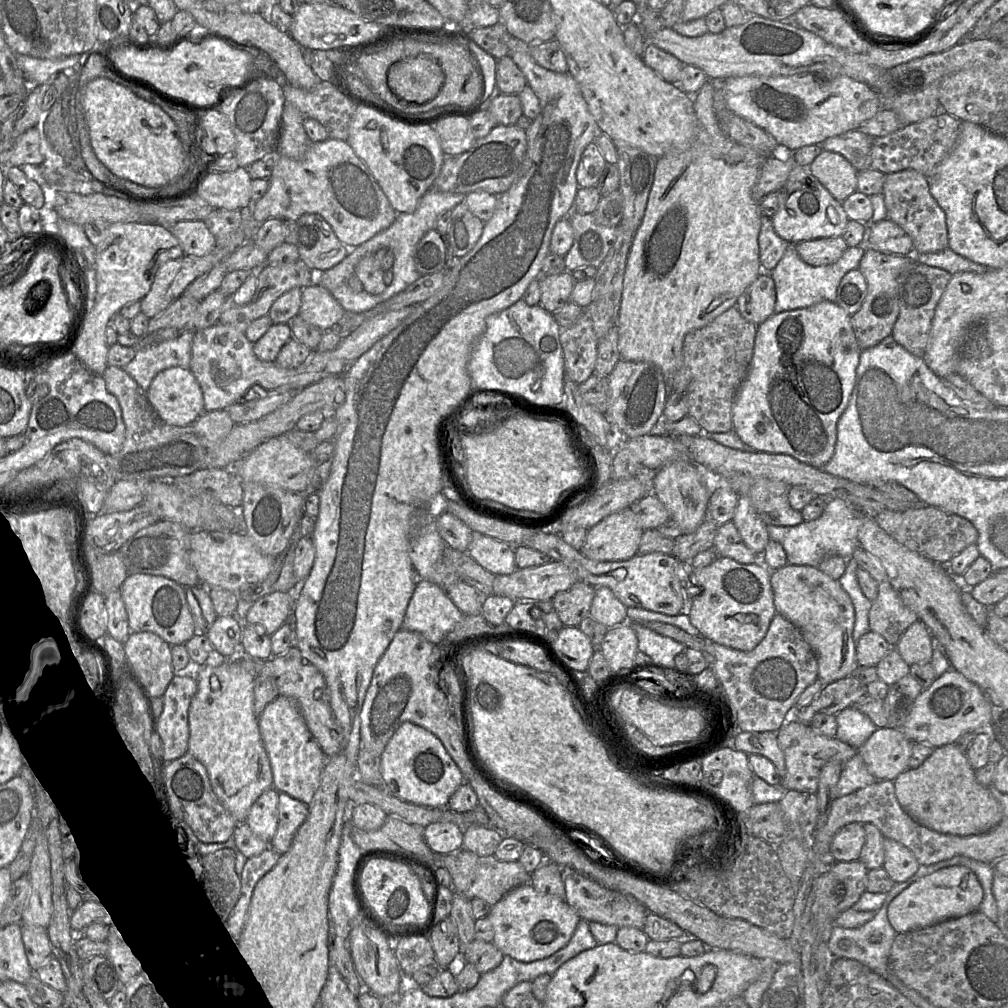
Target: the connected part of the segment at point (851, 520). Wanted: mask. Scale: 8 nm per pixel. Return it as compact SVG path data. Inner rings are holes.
M827 499L821 516L815 520L802 521L796 526L767 525L770 540L781 544L787 556L787 564L818 567L828 556L848 559L860 547L858 542L859 515L844 500Z

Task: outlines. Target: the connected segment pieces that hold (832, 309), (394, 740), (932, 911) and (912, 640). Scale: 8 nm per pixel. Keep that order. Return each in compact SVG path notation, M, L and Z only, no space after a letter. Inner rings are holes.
M836 302L775 312L757 326L752 359L732 407L732 430L755 452L789 455L822 468L834 454L837 422L849 403L861 351L851 316Z
M403 722L398 726L380 755L381 775L396 797L425 807L446 807L451 795L465 782L457 764L442 742L429 730Z
M952 866L920 878L889 904L887 916L897 933L928 927L976 912L983 899L983 888L976 874L964 866Z
M916 621L902 634L893 648L909 666L929 663L933 652L932 635L921 621Z

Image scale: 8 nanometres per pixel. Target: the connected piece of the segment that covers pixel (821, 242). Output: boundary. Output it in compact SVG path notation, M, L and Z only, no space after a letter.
M841 236L804 241L796 244L795 248L806 264L818 267L837 262L848 246Z

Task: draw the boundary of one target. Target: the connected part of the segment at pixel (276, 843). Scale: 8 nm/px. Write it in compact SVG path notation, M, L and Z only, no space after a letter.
M279 792L277 808L278 827L270 847L282 855L290 849L297 830L308 817L309 809L308 805L285 792Z

